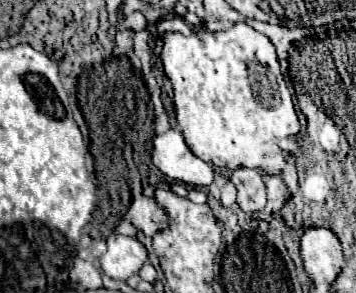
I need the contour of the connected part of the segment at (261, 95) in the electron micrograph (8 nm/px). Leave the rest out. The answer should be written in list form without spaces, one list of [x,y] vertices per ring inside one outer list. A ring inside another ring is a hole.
[[[235,23],[231,29],[225,31],[201,29],[191,33],[189,37],[181,33],[167,33],[167,39],[163,39],[161,61],[165,75],[169,77],[175,91],[177,125],[185,137],[185,143],[189,143],[193,155],[197,155],[205,163],[213,163],[215,167],[225,167],[229,171],[235,171],[239,167],[249,167],[249,169],[261,169],[267,175],[283,173],[285,157],[283,149],[279,147],[279,141],[281,137],[297,135],[301,123],[293,105],[293,97],[281,75],[275,47],[265,35],[261,35],[247,23]],[[253,59],[257,61],[253,63],[255,83],[251,85],[247,81],[247,67]]]

